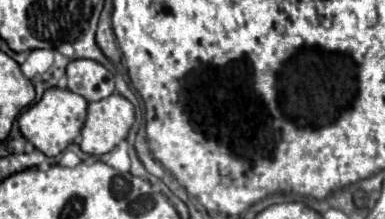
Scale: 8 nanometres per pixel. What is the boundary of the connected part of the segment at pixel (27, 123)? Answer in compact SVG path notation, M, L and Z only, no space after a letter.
M48 88L40 102L28 106L20 114L18 124L24 138L30 144L34 144L46 156L58 156L68 144L72 144L80 136L80 130L86 120L86 106L88 102L80 94L74 94L70 90L60 90L60 88Z

